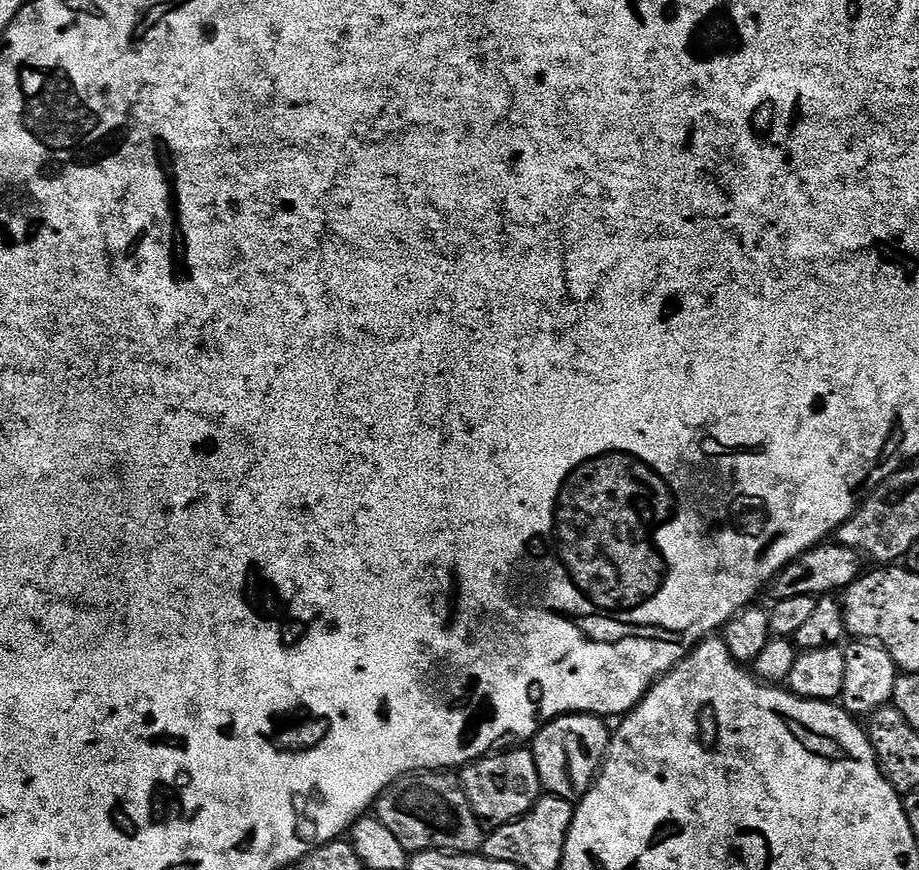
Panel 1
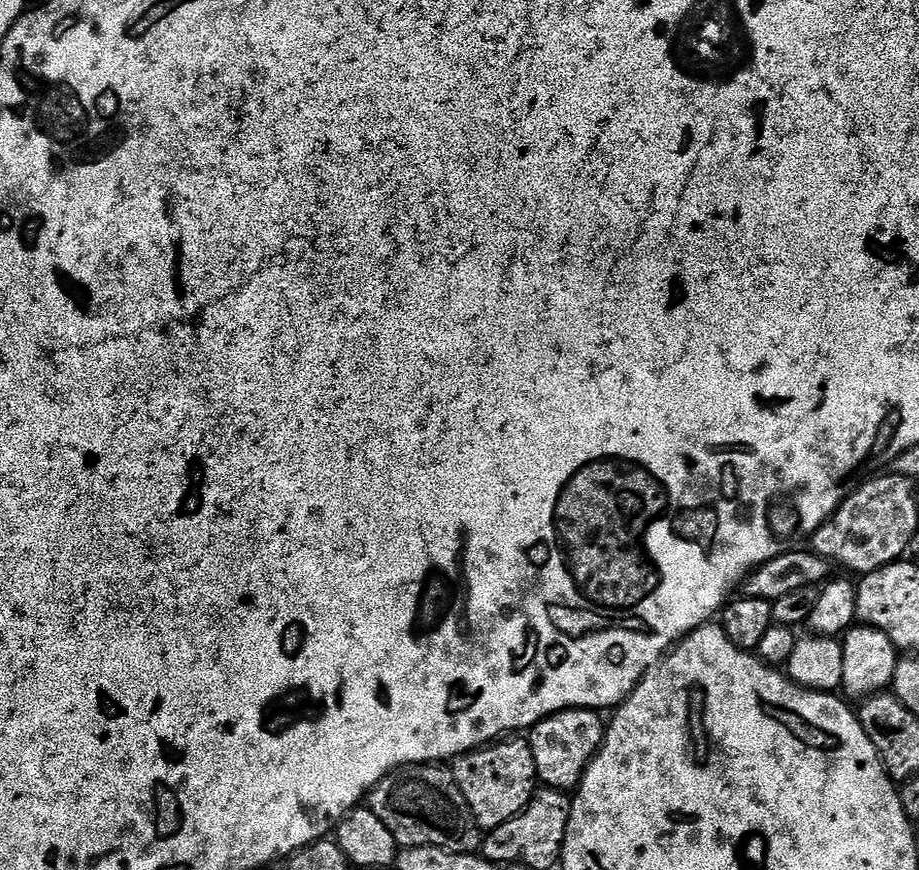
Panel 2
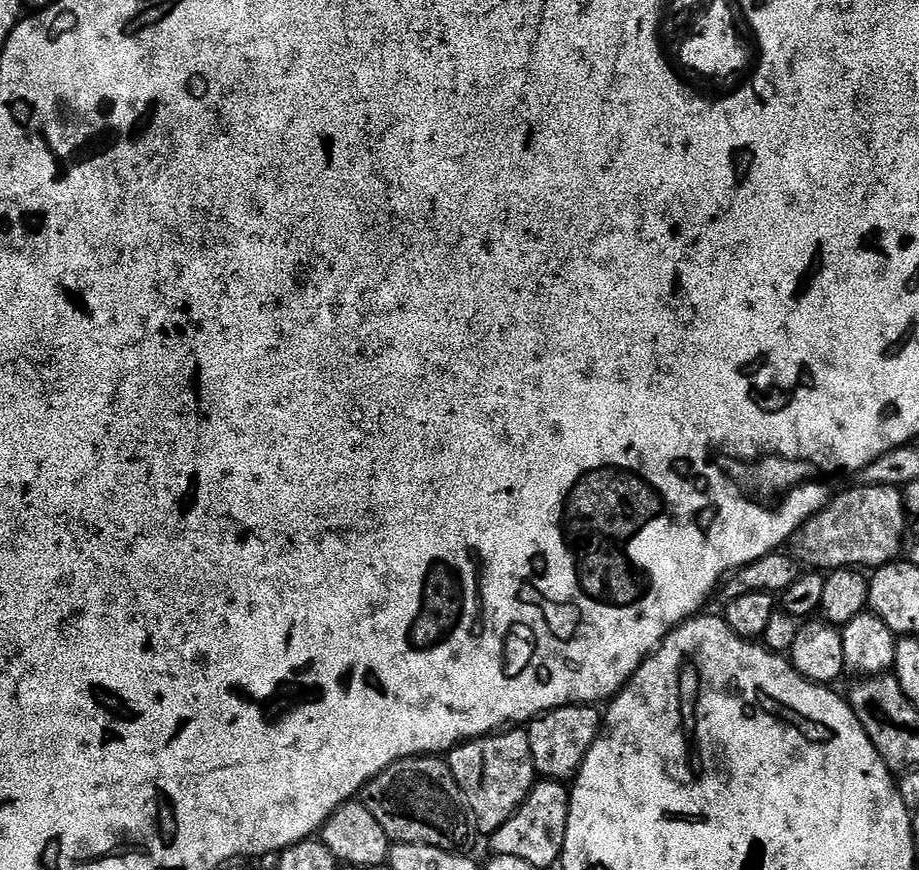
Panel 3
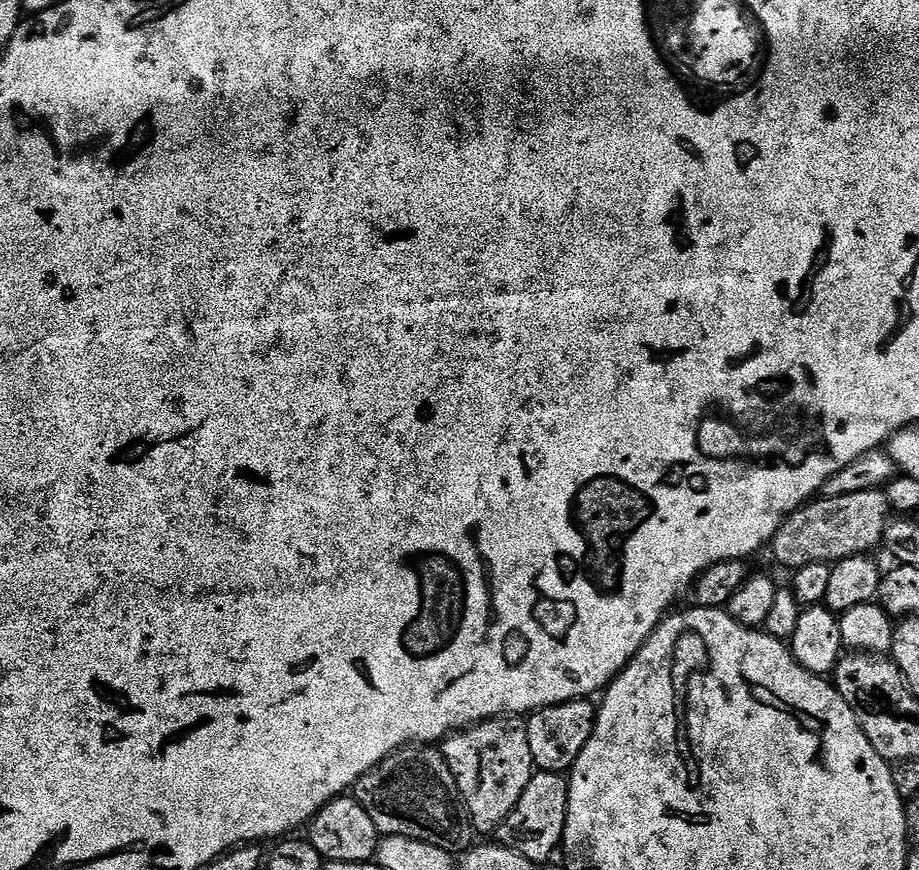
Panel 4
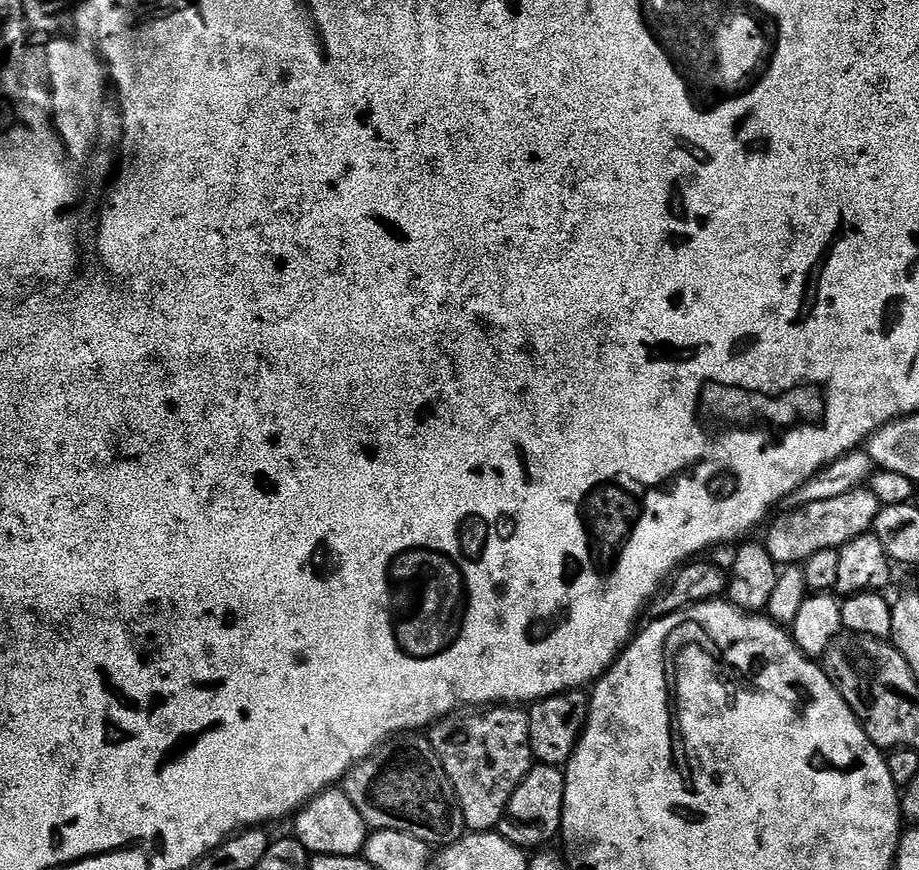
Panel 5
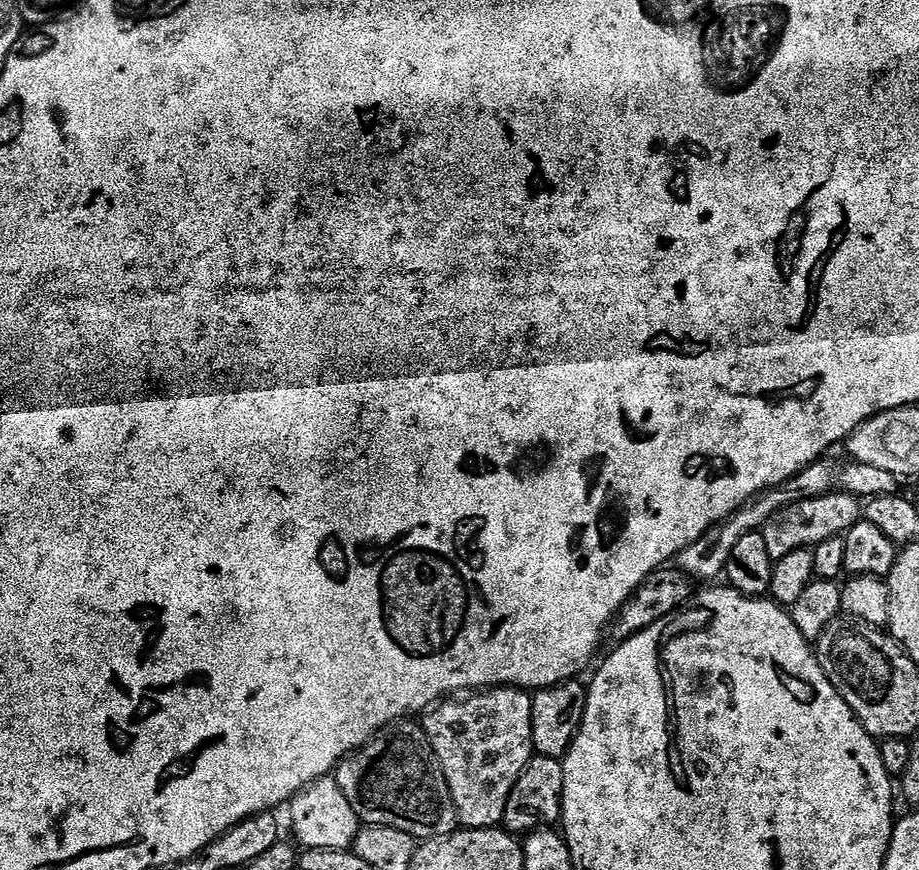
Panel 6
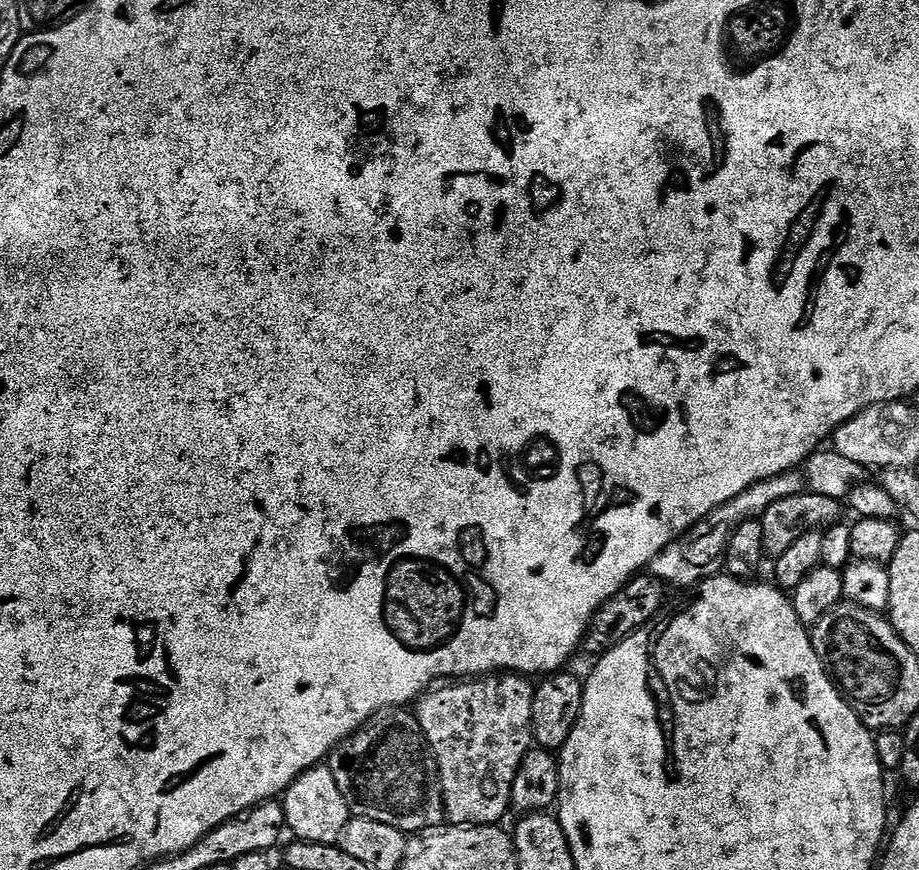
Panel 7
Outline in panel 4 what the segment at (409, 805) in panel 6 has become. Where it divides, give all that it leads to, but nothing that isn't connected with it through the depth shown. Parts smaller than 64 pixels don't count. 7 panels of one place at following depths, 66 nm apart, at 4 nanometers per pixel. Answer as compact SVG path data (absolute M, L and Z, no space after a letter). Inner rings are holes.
M405 746L392 752L355 784L354 798L360 803L362 810L370 814L381 837L414 838L418 842L430 842L430 846L438 846L453 854L463 854L473 847L474 829L472 819L468 816L468 807L464 805L458 782L454 782L454 774L450 774L450 766L446 766L446 758L439 747Z

